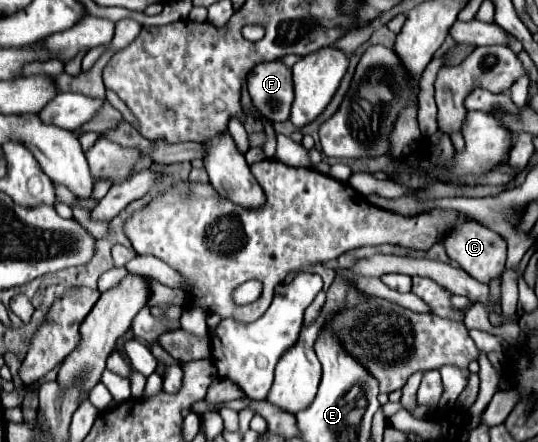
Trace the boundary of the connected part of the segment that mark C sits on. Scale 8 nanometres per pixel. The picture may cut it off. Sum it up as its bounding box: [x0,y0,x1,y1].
[444,221,507,283]

